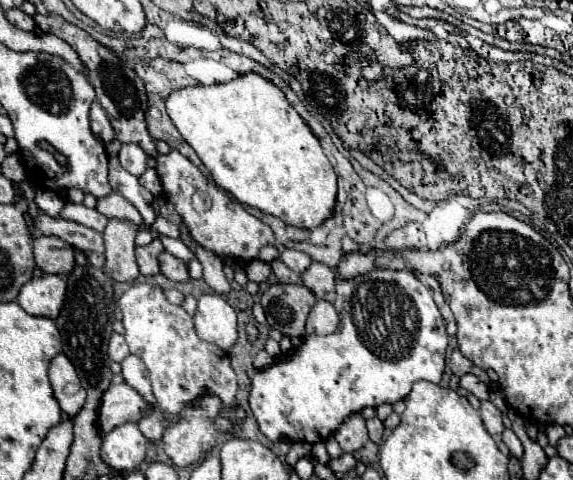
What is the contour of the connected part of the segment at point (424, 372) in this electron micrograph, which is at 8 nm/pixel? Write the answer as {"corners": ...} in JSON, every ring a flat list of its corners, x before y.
{"corners":[[373,270,357,276,353,284,337,284,335,308,341,316,341,326,333,334,307,336,299,348,289,352,289,356,253,376,249,406,261,432,269,440,325,442,341,426,345,416,361,412,367,406,377,408,381,404,395,404,397,400,407,398,411,384,417,380,429,380,435,384,441,380,449,336,431,290,421,284,413,272]]}

